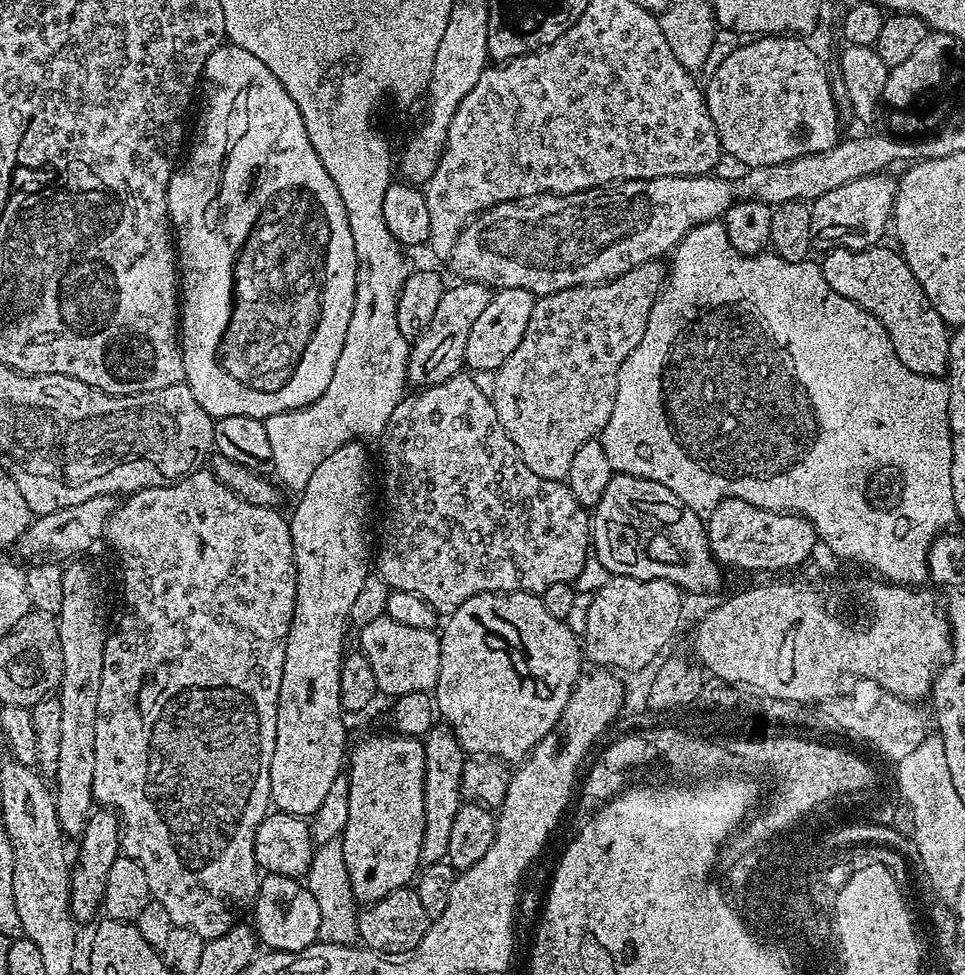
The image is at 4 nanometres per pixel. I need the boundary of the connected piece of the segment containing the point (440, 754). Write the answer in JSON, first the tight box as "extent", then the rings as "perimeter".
{"extent":[421,723,466,864],"perimeter":[[[437,723],[423,737],[426,774],[424,775],[424,805],[426,806],[426,830],[422,842],[421,861],[433,864],[448,855],[450,830],[454,830],[454,818],[462,803],[460,779],[463,776],[466,753],[448,724]]]}

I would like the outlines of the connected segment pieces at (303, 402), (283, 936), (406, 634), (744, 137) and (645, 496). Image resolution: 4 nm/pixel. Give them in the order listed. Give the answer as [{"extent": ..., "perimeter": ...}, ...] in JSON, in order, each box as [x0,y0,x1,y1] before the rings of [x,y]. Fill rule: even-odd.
[{"extent":[168,43,356,418],"perimeter":[[[225,43],[223,46],[215,48],[210,54],[210,58],[204,67],[203,79],[208,84],[208,109],[204,112],[204,129],[200,132],[200,141],[196,144],[196,149],[192,153],[189,151],[188,168],[181,167],[173,172],[172,181],[168,187],[168,214],[171,227],[174,229],[174,244],[178,249],[178,288],[182,293],[180,296],[180,353],[184,356],[184,380],[188,389],[198,398],[198,404],[207,410],[213,418],[221,416],[249,416],[251,412],[264,412],[267,416],[282,414],[283,412],[293,412],[296,408],[305,408],[310,402],[314,402],[330,386],[330,378],[334,378],[334,366],[338,366],[338,358],[342,354],[342,346],[346,342],[346,330],[350,326],[350,318],[354,310],[354,298],[356,297],[356,251],[354,250],[354,234],[350,234],[348,225],[348,215],[346,206],[342,202],[342,194],[338,194],[338,186],[334,186],[334,178],[326,174],[326,166],[318,158],[314,146],[310,146],[310,138],[306,134],[306,126],[302,122],[302,114],[298,114],[298,106],[294,106],[294,98],[286,94],[286,86],[270,74],[263,62],[258,62],[254,54],[247,50],[242,50],[238,46]]]},{"extent":[254,874,320,952],"perimeter":[[[271,874],[265,875],[260,881],[260,893],[256,895],[254,905],[254,927],[259,943],[265,949],[273,952],[301,952],[320,940],[320,911],[314,902],[314,894],[310,894],[307,886],[300,885],[299,888],[296,884],[299,883],[293,877]]]},{"extent":[359,614,442,698],"perimeter":[[[386,614],[367,621],[360,632],[359,651],[374,666],[374,678],[383,695],[399,698],[415,692],[431,693],[438,682],[442,666],[442,650],[439,635],[433,629],[418,630],[414,626],[402,626]]]},{"extent":[703,34,841,169],"perimeter":[[[764,34],[749,40],[752,41],[734,49],[713,70],[708,88],[706,84],[703,89],[708,113],[718,130],[721,149],[727,155],[729,152],[738,163],[744,164],[745,169],[750,169],[790,162],[794,158],[837,147],[841,139],[840,120],[836,117],[838,105],[834,87],[828,81],[828,72],[824,69],[825,61],[810,50],[807,42],[792,34]]]},{"extent":[590,474,721,593],"perimeter":[[[614,474],[590,516],[594,555],[612,576],[665,579],[685,593],[712,592],[720,584],[721,565],[712,555],[701,513],[690,510],[666,486],[637,476]]]}]

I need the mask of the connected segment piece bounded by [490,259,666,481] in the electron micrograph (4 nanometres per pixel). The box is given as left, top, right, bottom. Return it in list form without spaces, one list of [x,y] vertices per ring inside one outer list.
[[[654,259],[605,284],[567,288],[537,299],[522,342],[518,342],[514,354],[496,369],[490,387],[492,405],[498,410],[498,418],[510,442],[514,442],[522,462],[526,462],[534,474],[547,480],[567,481],[574,454],[583,443],[597,439],[606,422],[610,422],[618,390],[618,370],[622,370],[622,362],[626,362],[638,342],[642,342],[650,310],[666,283],[666,268],[660,264],[663,263],[659,259]]]

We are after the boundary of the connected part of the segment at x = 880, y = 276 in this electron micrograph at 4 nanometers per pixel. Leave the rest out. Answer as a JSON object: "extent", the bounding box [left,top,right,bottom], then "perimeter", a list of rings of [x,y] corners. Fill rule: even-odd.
{"extent":[822,246,949,377],"perimeter":[[[877,246],[861,252],[833,248],[823,253],[822,267],[826,282],[830,282],[830,290],[838,290],[850,302],[862,306],[890,334],[890,342],[894,342],[894,354],[914,374],[943,377],[948,370],[949,325],[934,310],[930,298],[918,286],[918,278],[910,270],[903,255],[895,247]]]}

